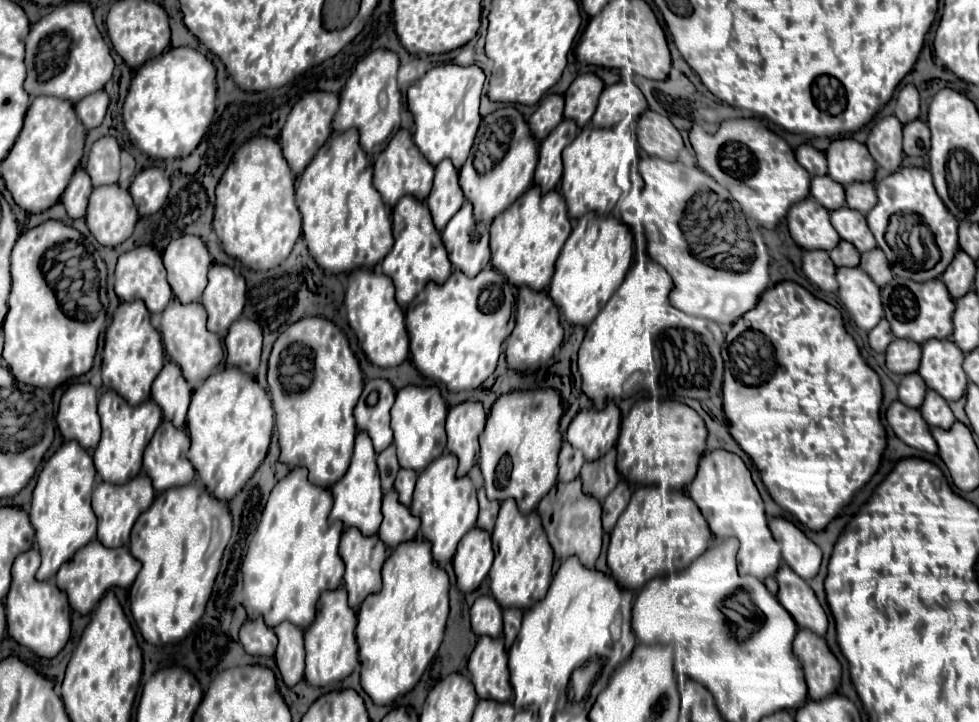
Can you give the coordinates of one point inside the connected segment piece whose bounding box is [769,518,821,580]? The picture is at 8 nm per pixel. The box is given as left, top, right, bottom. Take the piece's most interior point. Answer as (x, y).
(801, 553)

